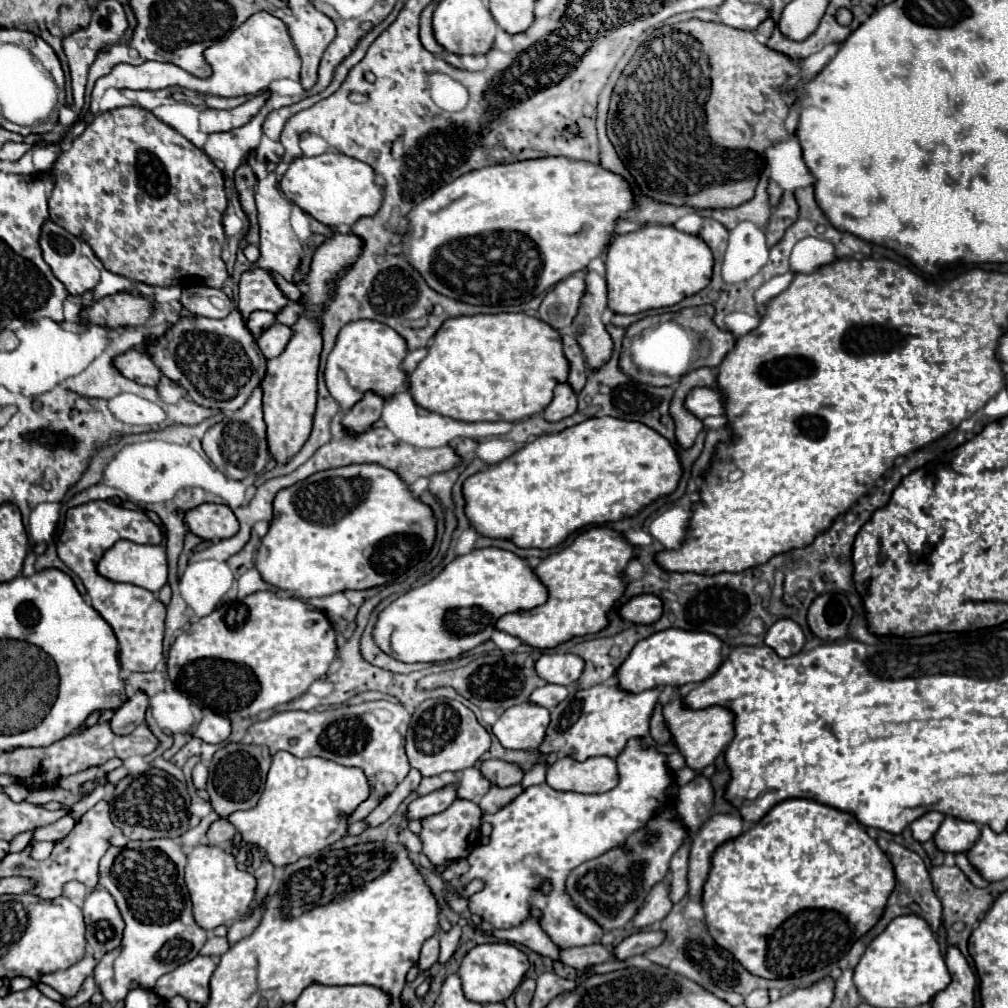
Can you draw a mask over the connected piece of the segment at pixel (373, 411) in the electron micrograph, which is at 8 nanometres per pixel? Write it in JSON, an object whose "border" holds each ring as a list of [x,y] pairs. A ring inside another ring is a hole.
{"border":[[[368,392],[352,410],[348,410],[344,414],[342,426],[346,428],[346,432],[362,434],[362,432],[370,430],[376,420],[380,420],[382,406],[384,406],[384,398]]]}

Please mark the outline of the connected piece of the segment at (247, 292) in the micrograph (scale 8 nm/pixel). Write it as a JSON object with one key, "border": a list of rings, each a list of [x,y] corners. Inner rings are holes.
{"border":[[[252,268],[242,274],[238,290],[238,308],[244,320],[254,310],[280,312],[288,304],[286,294],[274,282],[274,276],[264,268]]]}

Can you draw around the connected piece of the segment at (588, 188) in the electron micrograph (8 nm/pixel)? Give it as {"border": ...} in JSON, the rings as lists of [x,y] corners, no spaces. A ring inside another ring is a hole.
{"border":[[[536,158],[536,160],[522,160],[522,162],[514,162],[514,164],[494,164],[494,166],[484,166],[478,168],[474,172],[468,172],[466,176],[460,176],[458,180],[438,188],[438,192],[434,192],[432,196],[428,196],[424,202],[420,202],[410,214],[410,232],[404,238],[404,256],[408,258],[408,262],[422,274],[422,278],[428,282],[430,288],[434,288],[436,292],[456,298],[460,302],[468,302],[468,304],[488,304],[488,306],[518,306],[528,302],[530,298],[546,292],[548,288],[552,288],[554,284],[558,284],[560,280],[564,280],[566,276],[572,276],[574,272],[584,270],[590,260],[600,258],[606,248],[610,246],[610,242],[614,240],[614,226],[616,222],[630,212],[636,206],[634,202],[634,192],[630,188],[630,184],[602,168],[600,164],[590,164],[590,162],[582,162],[582,160],[570,160],[570,158]]]}

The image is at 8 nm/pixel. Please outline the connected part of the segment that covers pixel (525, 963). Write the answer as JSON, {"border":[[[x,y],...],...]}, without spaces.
{"border":[[[494,942],[494,944],[480,944],[472,948],[464,956],[458,974],[462,980],[464,996],[468,1000],[490,1004],[490,1002],[504,1002],[506,998],[510,998],[518,988],[518,984],[522,982],[528,968],[530,968],[530,960],[522,950],[518,950],[508,942]]]}

